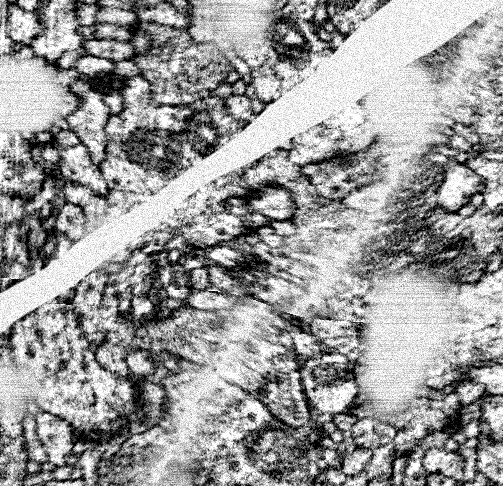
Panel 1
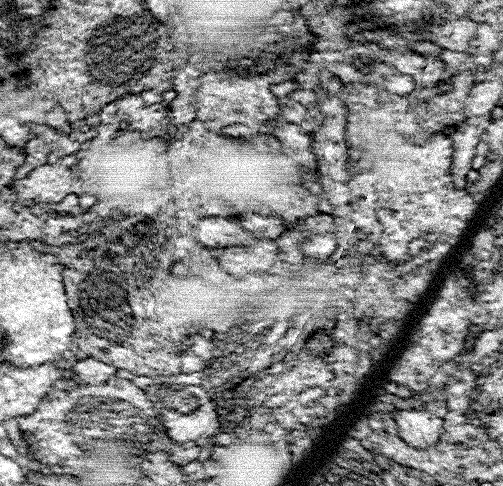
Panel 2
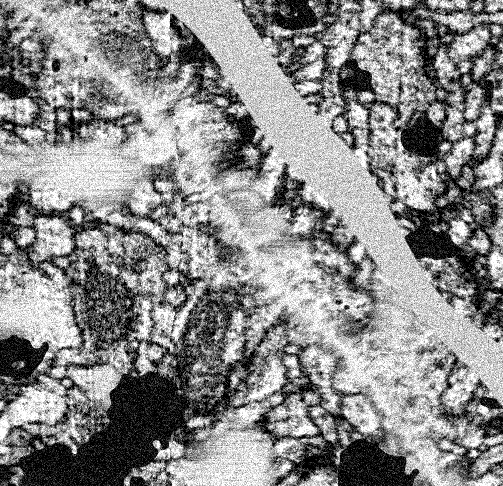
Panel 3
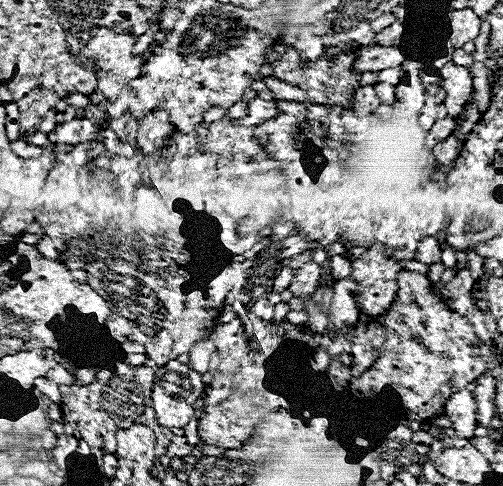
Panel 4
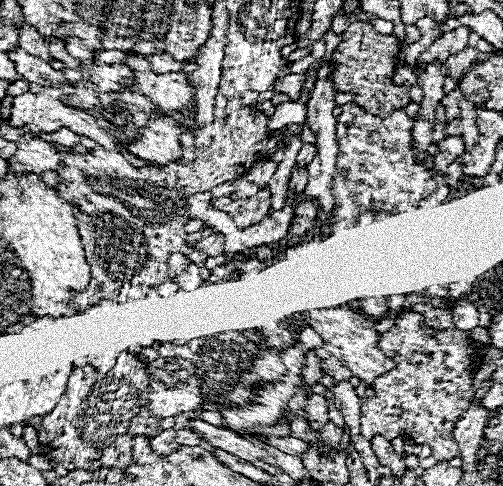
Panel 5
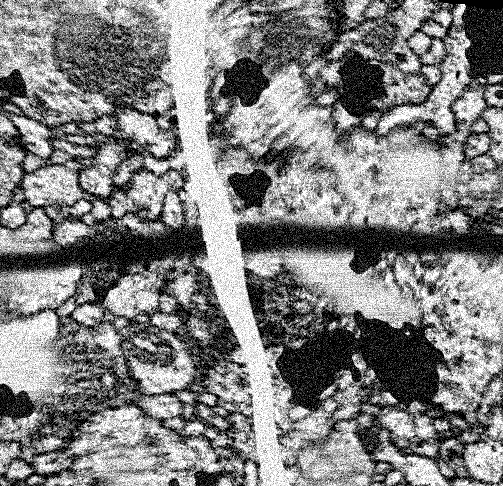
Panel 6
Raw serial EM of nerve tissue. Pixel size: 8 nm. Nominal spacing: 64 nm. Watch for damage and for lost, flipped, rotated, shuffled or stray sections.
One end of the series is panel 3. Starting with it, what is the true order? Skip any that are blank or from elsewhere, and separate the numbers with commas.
3, 5, 2, 6, 4, 1

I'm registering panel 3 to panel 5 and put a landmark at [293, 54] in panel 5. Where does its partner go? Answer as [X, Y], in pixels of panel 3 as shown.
[314, 46]

